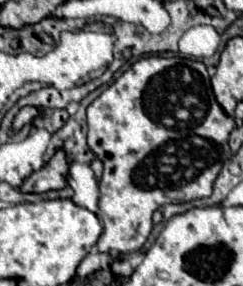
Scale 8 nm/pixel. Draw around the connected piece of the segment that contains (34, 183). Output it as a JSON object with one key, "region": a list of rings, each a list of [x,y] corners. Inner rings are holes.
{"region":[[[57,151],[55,157],[43,169],[31,173],[19,189],[23,193],[45,193],[51,189],[63,189],[67,185],[67,169],[69,163],[65,159],[65,153]]]}

